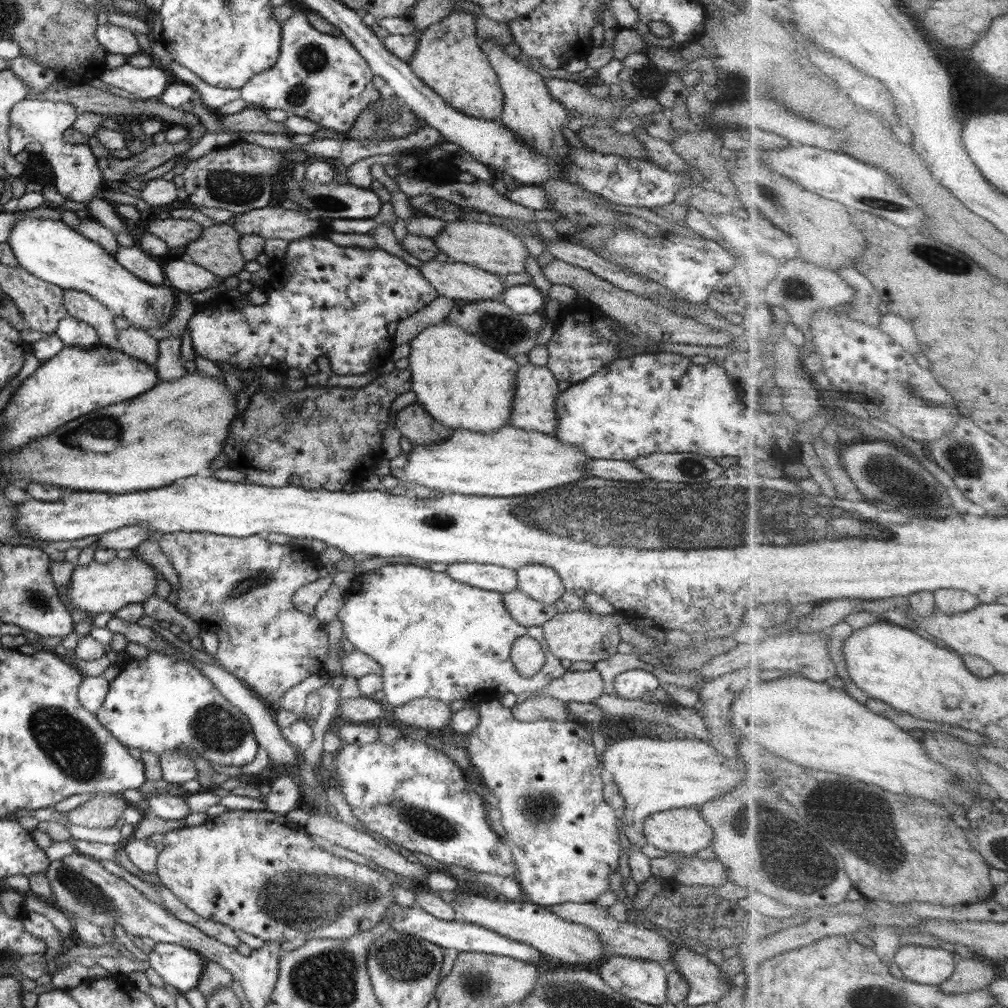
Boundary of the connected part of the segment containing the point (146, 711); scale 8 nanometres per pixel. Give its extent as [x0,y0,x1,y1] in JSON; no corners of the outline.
[95,650,259,766]

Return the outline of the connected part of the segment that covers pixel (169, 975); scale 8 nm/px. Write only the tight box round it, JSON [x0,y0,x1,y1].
[147,943,206,994]

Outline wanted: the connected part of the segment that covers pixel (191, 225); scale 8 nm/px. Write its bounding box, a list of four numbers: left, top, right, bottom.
[146,217,203,249]

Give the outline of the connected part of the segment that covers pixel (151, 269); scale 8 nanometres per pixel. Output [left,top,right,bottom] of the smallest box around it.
[114,244,167,286]

